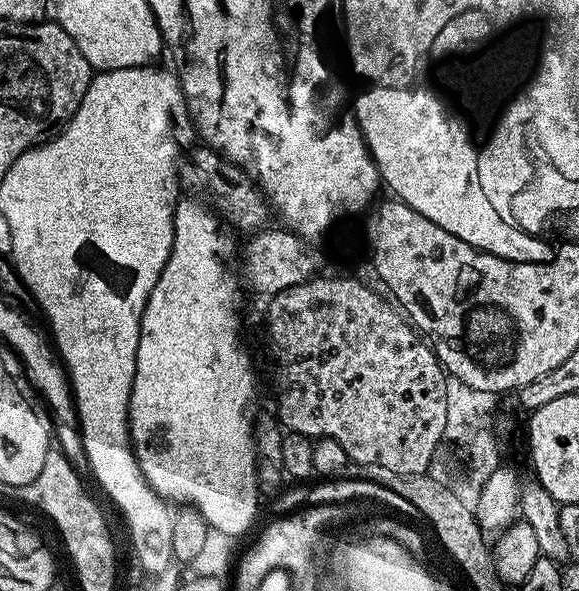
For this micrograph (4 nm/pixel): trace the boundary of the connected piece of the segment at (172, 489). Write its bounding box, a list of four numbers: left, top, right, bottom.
[127,198,261,538]

